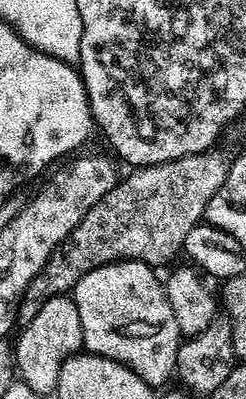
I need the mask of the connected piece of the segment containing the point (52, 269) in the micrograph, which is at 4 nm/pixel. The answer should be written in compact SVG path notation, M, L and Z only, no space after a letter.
M215 153L190 154L156 166L141 166L132 169L128 178L122 177L118 185L85 212L85 220L53 251L47 266L29 280L29 288L19 299L18 321L31 322L41 312L41 304L70 295L77 280L85 272L93 272L93 268L124 260L145 262L152 268L174 263L175 253L182 251L185 236L189 236L189 228L204 221L209 200L225 184L229 162Z

